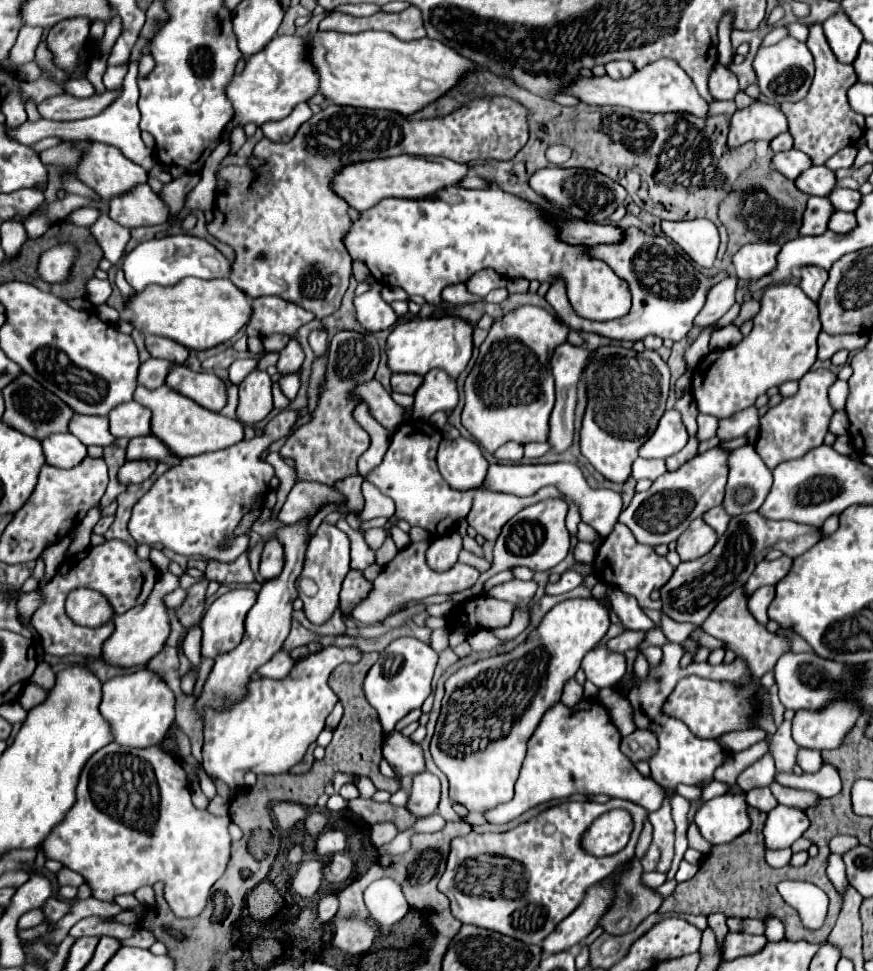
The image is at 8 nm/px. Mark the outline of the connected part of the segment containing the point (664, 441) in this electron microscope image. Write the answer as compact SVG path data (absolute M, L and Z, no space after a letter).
M667 410L659 420L657 430L639 448L641 458L669 458L685 448L689 434L681 422L677 410Z

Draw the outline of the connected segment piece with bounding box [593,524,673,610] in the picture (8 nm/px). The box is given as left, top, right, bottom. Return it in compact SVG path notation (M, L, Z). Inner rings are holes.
M615 524L613 532L607 538L603 538L601 546L597 548L597 556L593 562L593 574L599 582L619 588L621 592L625 592L629 596L635 596L643 610L661 610L661 600L651 600L651 592L661 590L663 584L669 582L669 578L673 576L673 568L663 556L657 556L651 546L639 544L631 536L631 530L627 526Z

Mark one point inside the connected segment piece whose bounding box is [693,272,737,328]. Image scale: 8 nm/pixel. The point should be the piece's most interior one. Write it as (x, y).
(721, 298)

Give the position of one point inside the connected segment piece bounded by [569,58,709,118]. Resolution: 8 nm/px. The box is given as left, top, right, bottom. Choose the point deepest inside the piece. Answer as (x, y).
(662, 86)

